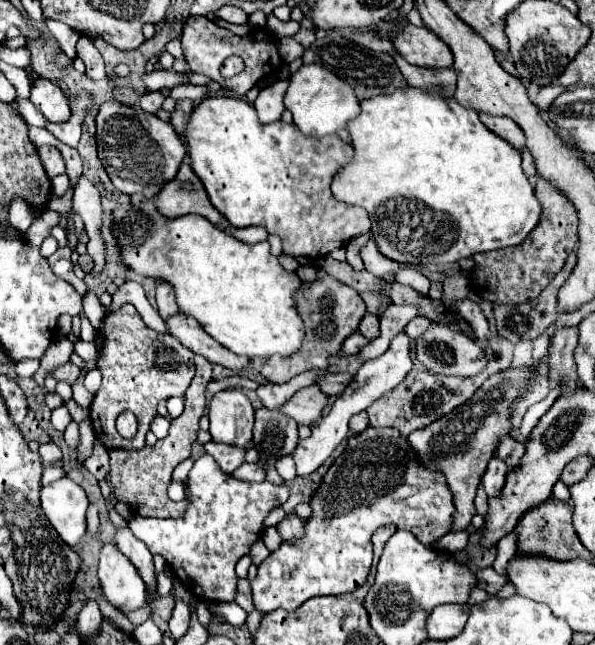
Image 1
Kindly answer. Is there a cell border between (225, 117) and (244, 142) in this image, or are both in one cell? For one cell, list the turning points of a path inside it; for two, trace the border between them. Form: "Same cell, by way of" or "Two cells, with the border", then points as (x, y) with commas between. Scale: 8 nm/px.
Same cell, by way of (236, 128)

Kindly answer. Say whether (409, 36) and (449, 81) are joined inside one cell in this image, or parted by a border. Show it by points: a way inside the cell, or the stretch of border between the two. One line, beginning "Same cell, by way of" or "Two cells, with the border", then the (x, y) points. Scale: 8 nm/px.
Two cells, with the border (396, 52), (399, 52), (409, 63), (415, 64), (417, 65), (417, 67), (452, 68)

